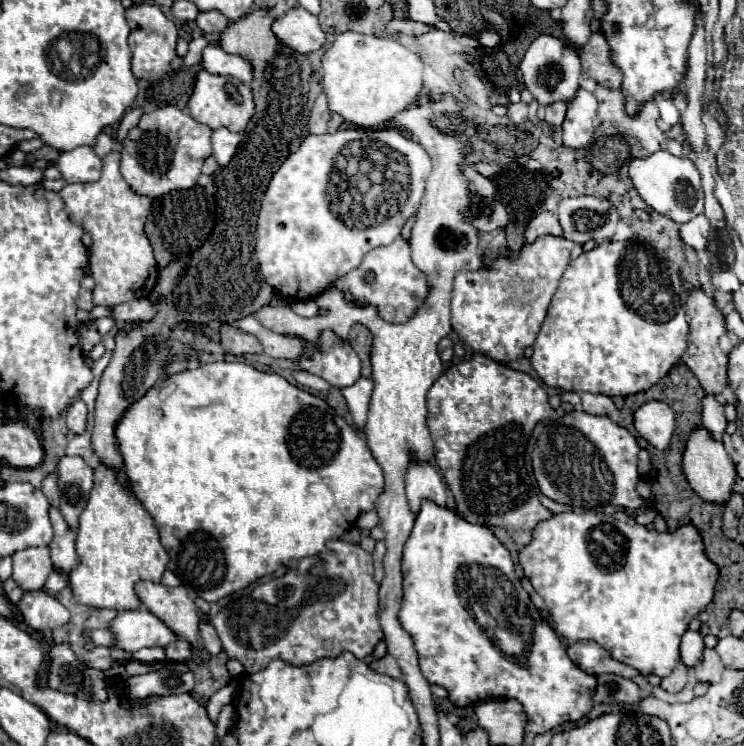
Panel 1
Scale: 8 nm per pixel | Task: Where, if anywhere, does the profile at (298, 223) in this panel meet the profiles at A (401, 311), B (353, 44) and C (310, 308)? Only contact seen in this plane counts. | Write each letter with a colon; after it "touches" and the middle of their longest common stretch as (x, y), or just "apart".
A: touches (361, 259)
B: touches (362, 128)
C: touches (302, 299)

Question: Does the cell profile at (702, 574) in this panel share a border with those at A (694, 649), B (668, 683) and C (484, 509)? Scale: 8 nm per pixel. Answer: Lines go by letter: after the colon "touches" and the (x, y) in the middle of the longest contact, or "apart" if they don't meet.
A: touches (680, 645)
B: touches (672, 671)
C: touches (533, 530)

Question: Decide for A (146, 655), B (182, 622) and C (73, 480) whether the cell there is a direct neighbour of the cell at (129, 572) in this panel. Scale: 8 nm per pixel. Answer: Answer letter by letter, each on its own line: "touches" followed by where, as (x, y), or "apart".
A: apart
B: touches (135, 589)
C: touches (87, 500)

